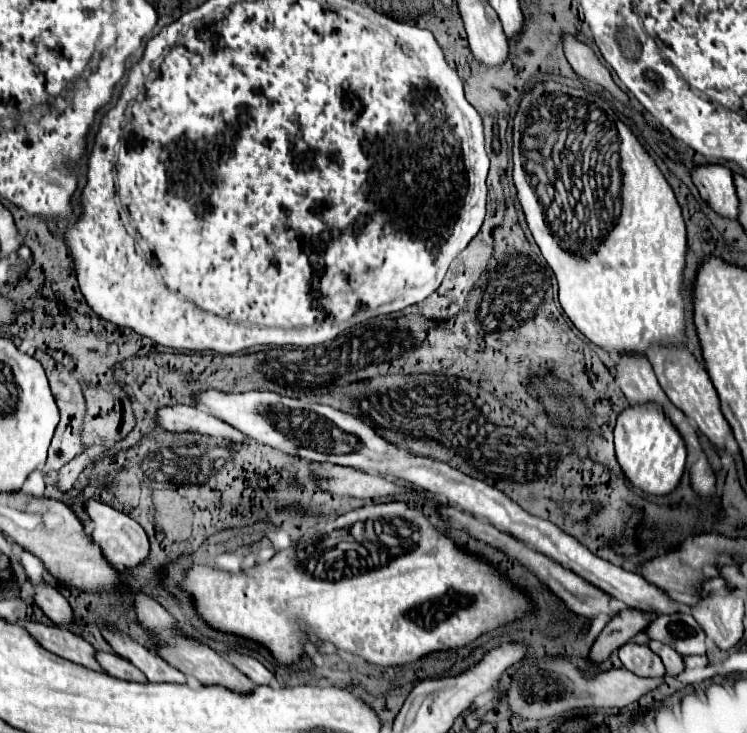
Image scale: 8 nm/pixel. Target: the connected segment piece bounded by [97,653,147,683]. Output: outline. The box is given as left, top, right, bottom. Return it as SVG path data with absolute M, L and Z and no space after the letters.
M99 653L99 663L101 667L117 679L125 679L125 681L137 681L137 683L147 683L147 677L127 659L115 655L115 653Z

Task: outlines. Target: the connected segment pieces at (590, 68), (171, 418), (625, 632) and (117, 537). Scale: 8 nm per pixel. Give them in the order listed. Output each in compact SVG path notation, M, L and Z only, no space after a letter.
M565 33L563 35L563 51L565 51L567 61L571 63L571 67L575 69L575 73L581 79L603 85L617 101L627 103L627 95L615 85L615 81L611 79L609 69L597 59L597 55L593 53L593 49L589 45L585 45L577 37Z
M173 405L173 407L159 407L155 411L155 423L167 431L183 433L183 431L197 431L217 439L235 441L235 445L243 443L243 433L231 429L221 419L215 419L207 411L189 407L189 405Z
M625 607L607 623L607 627L597 637L597 641L593 643L593 647L589 651L589 661L601 665L603 661L609 659L609 655L615 649L625 645L633 635L641 633L643 627L647 627L647 623L649 623L649 619L643 611Z
M87 499L83 503L83 509L89 515L91 523L95 525L91 537L101 547L101 553L109 563L113 563L115 567L133 567L133 565L139 565L149 555L147 535L145 535L143 527L139 523L135 523L131 517L127 517L125 513L121 513L97 499Z

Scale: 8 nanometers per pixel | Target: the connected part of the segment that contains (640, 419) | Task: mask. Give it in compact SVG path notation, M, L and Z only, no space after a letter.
M655 403L629 405L617 415L615 451L625 477L651 495L671 493L685 469L685 441L669 417L655 407Z

